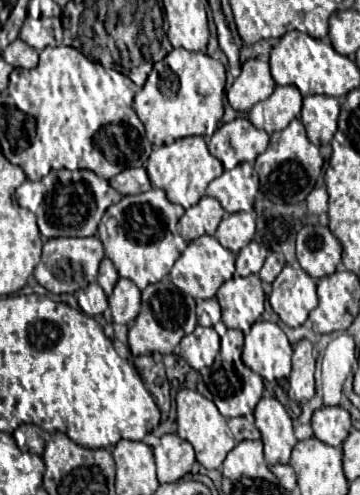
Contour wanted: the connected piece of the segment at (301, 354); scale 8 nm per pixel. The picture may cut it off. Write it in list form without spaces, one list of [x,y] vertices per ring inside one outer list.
[[[301,340],[293,352],[293,370],[289,376],[289,398],[297,402],[307,402],[315,396],[315,356],[313,344],[309,340]]]

